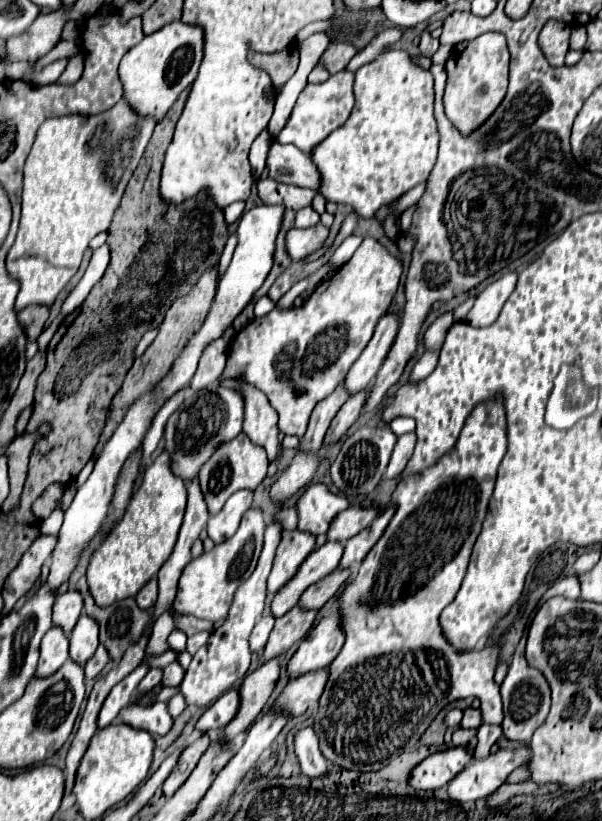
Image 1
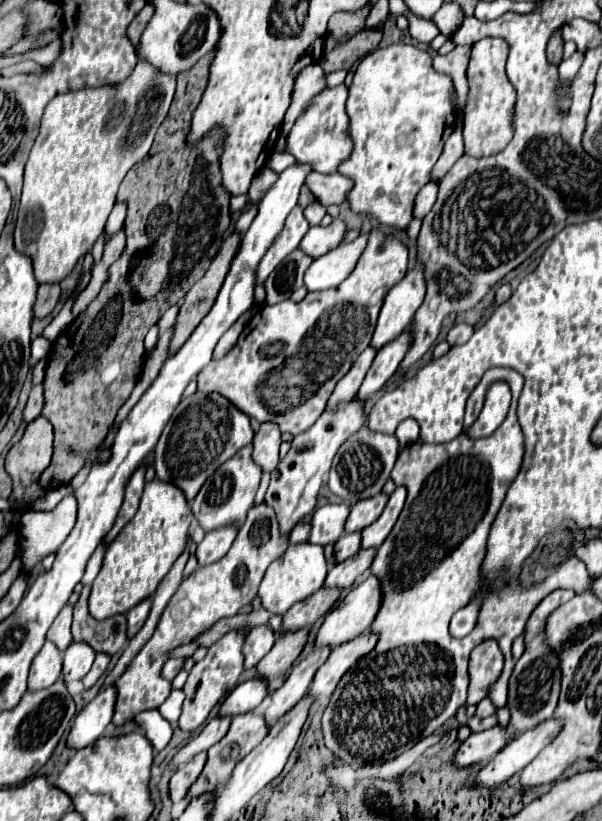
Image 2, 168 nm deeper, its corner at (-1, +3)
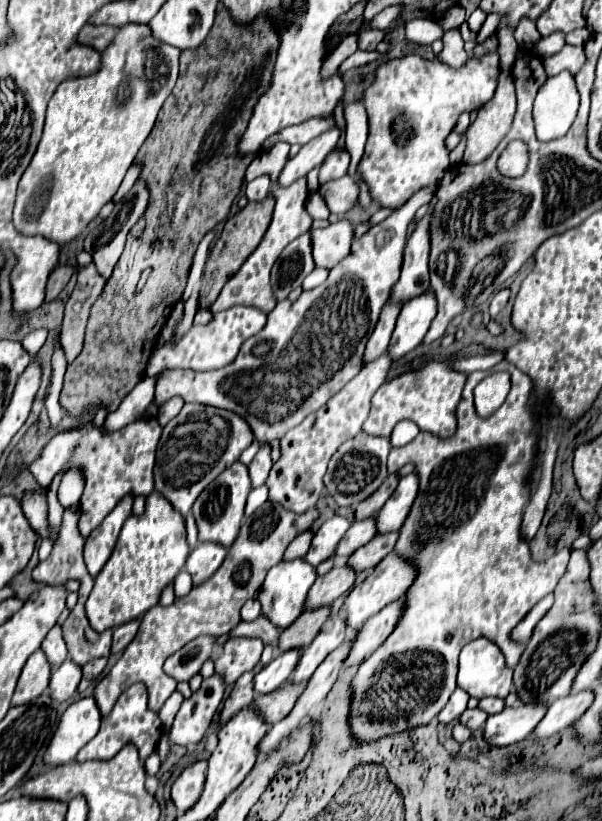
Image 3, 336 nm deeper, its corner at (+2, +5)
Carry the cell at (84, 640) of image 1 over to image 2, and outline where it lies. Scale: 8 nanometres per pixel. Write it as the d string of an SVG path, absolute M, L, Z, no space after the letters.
M71 643L69 649L63 655L63 675L61 679L65 683L75 681L75 679L83 679L95 659L95 651L89 649L89 645L85 643Z

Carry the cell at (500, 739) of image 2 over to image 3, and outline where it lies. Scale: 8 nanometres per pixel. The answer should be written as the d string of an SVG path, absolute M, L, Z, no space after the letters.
M516 705L496 715L490 715L484 727L484 741L494 747L506 747L526 739L532 733L532 729L540 723L546 709L548 705Z

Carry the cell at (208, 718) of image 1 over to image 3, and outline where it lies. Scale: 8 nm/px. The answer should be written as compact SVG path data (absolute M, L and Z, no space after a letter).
M292 649L292 651L286 651L282 655L274 657L266 667L262 667L262 671L256 673L254 691L258 695L266 695L266 693L282 687L290 679L290 675L298 663L298 655L300 655L298 649Z

